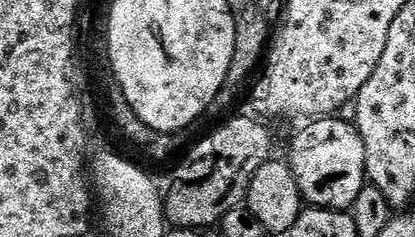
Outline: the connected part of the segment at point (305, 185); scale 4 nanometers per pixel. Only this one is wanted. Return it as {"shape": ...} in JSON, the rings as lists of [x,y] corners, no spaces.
{"shape":[[[332,115],[312,120],[295,137],[291,145],[289,164],[308,206],[320,209],[347,211],[354,206],[368,184],[367,148],[363,136],[350,120],[342,121],[342,116]]]}

